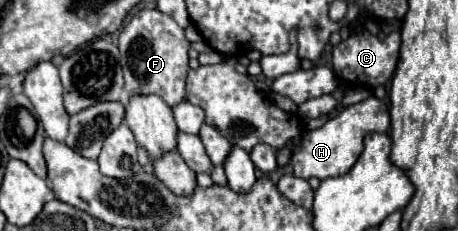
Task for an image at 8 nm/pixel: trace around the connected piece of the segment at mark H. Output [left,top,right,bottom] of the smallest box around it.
[290,96,390,180]

